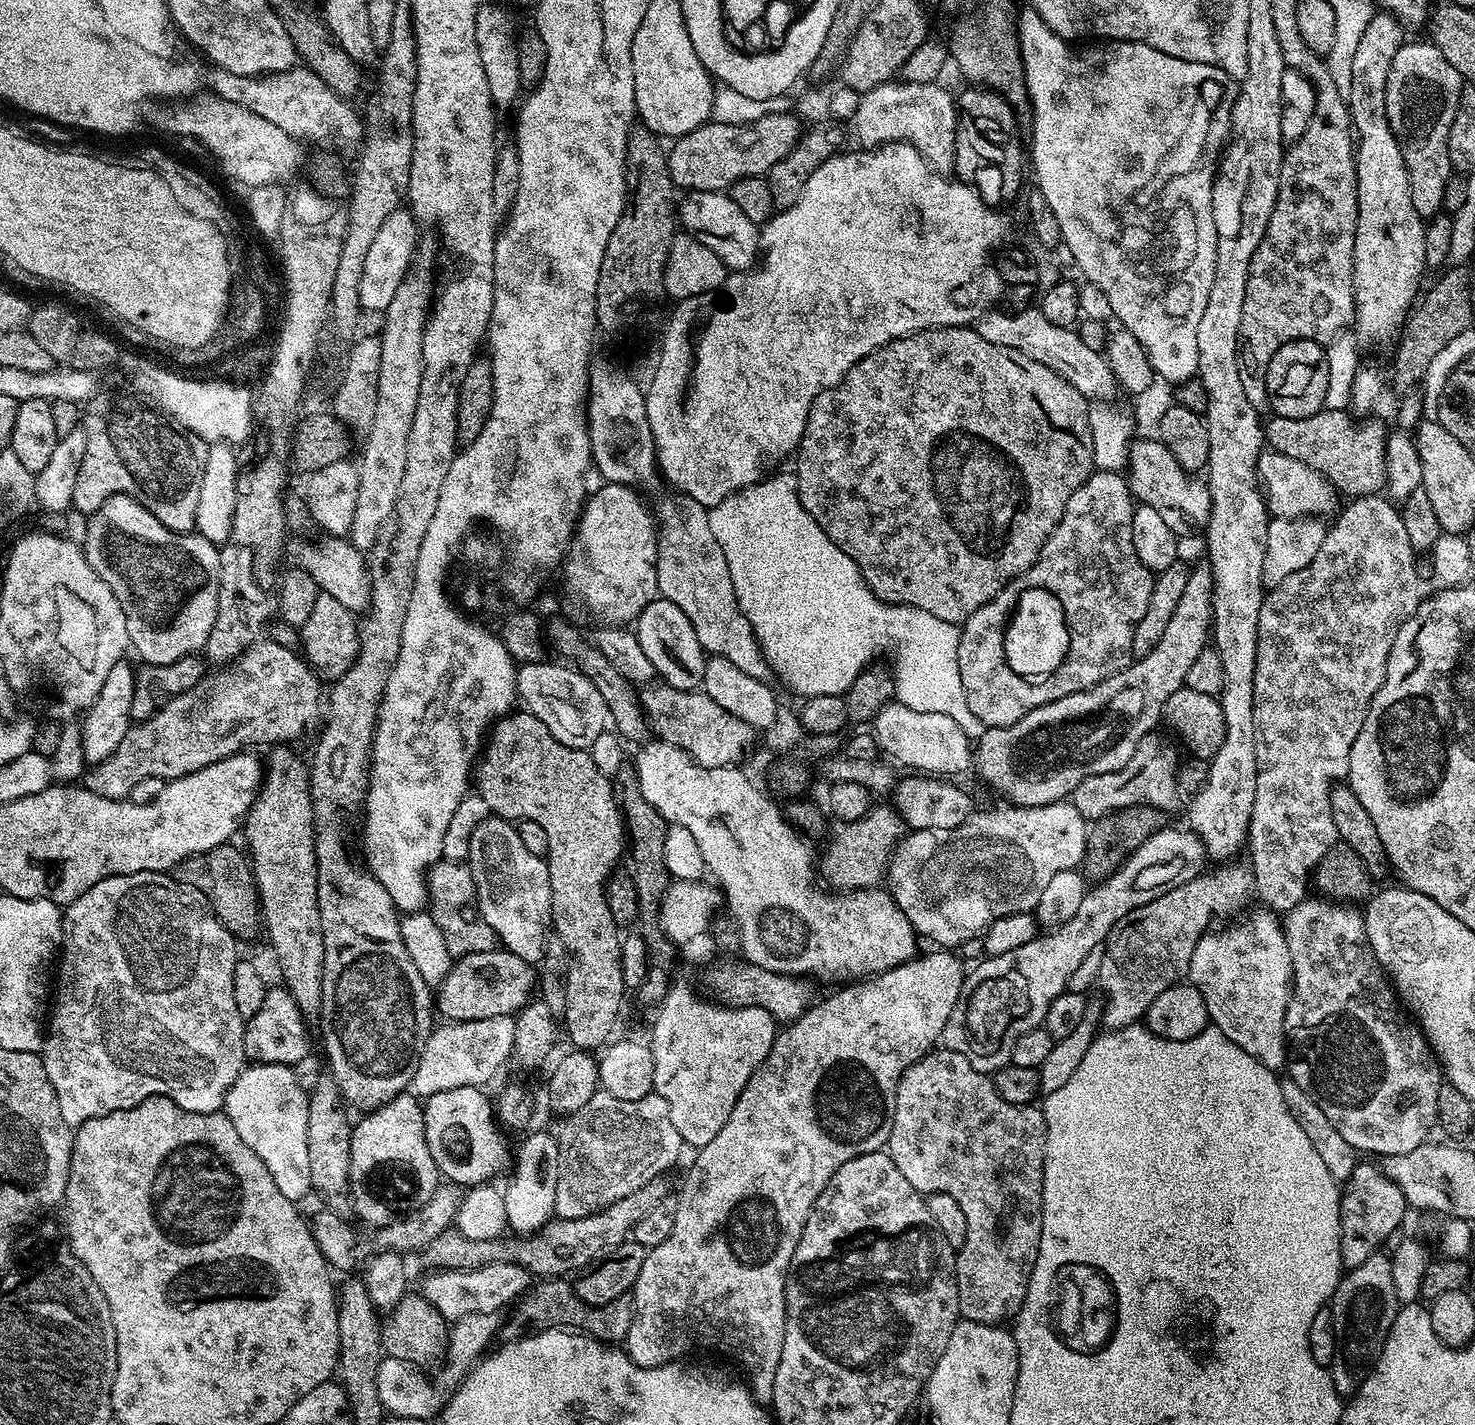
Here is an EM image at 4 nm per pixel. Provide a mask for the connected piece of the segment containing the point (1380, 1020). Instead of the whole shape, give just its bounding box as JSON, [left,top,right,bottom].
[1283,898,1442,1158]

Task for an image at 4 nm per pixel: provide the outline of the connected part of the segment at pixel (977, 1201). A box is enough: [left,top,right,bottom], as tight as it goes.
[886,1046,1047,1325]

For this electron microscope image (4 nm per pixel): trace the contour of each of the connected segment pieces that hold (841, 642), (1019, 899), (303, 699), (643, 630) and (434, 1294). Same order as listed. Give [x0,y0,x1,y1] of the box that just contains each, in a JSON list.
[[708,474,986,738],[886,802,1089,946],[83,638,321,800],[634,598,708,689],[422,1262,530,1322]]

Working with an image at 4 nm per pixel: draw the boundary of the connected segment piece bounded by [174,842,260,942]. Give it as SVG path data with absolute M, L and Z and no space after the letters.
M233 843L220 844L214 850L181 861L174 870L174 878L184 887L197 889L211 905L215 916L235 938L244 942L260 930L260 899L249 861L241 852Z

